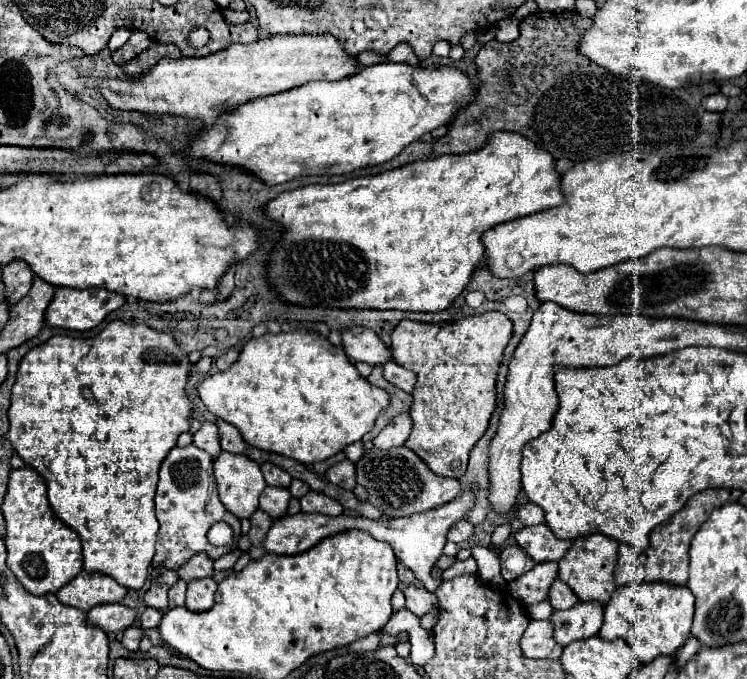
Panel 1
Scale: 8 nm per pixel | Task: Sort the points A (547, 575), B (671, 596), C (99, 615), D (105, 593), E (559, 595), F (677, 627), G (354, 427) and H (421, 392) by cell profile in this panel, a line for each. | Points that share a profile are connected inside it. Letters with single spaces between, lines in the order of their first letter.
A
B F
C
D
E
G
H

